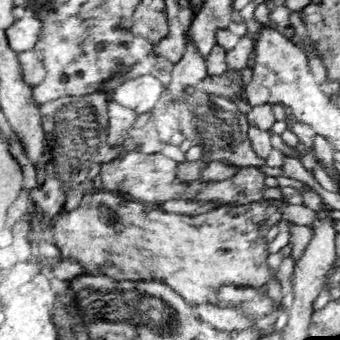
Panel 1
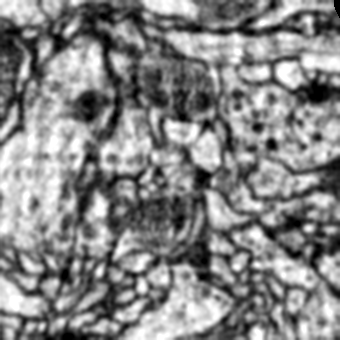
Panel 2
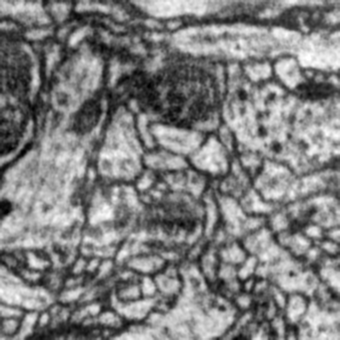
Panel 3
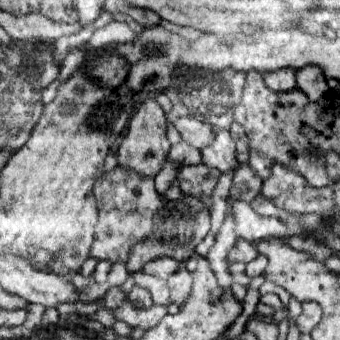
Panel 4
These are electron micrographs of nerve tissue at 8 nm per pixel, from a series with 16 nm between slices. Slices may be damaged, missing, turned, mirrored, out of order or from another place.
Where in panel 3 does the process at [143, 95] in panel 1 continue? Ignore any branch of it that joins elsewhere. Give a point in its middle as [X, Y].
[213, 160]

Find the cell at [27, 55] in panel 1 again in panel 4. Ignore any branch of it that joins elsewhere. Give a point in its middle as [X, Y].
[282, 81]

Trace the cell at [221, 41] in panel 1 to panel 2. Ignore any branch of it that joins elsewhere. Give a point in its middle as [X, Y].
[239, 262]

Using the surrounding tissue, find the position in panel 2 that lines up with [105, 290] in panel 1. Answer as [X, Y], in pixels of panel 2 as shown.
[17, 69]

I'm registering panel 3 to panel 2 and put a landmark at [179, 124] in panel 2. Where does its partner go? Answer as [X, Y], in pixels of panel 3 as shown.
[176, 132]

